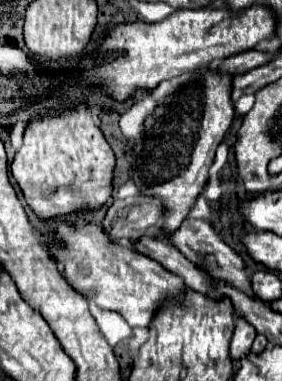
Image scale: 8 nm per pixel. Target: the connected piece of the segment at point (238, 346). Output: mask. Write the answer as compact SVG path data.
M242 316L236 318L236 328L234 328L234 336L230 342L230 356L234 360L240 360L242 354L248 354L252 342L254 342L254 336L256 336L254 326L248 324Z

